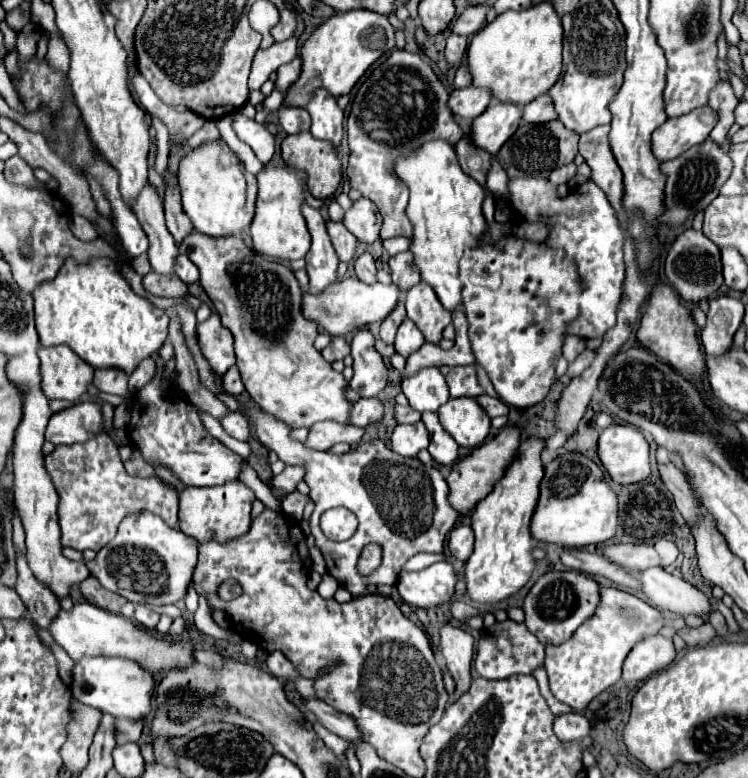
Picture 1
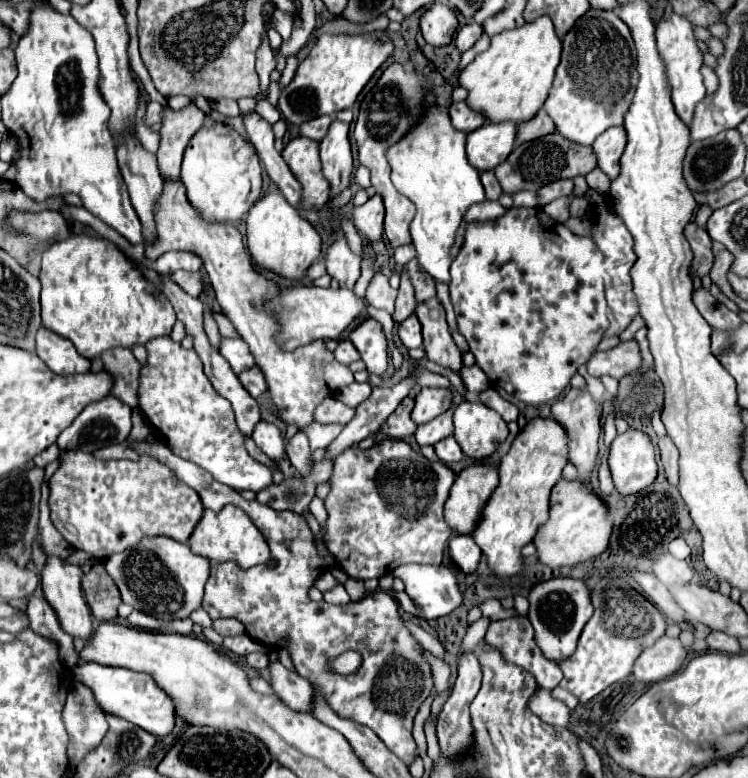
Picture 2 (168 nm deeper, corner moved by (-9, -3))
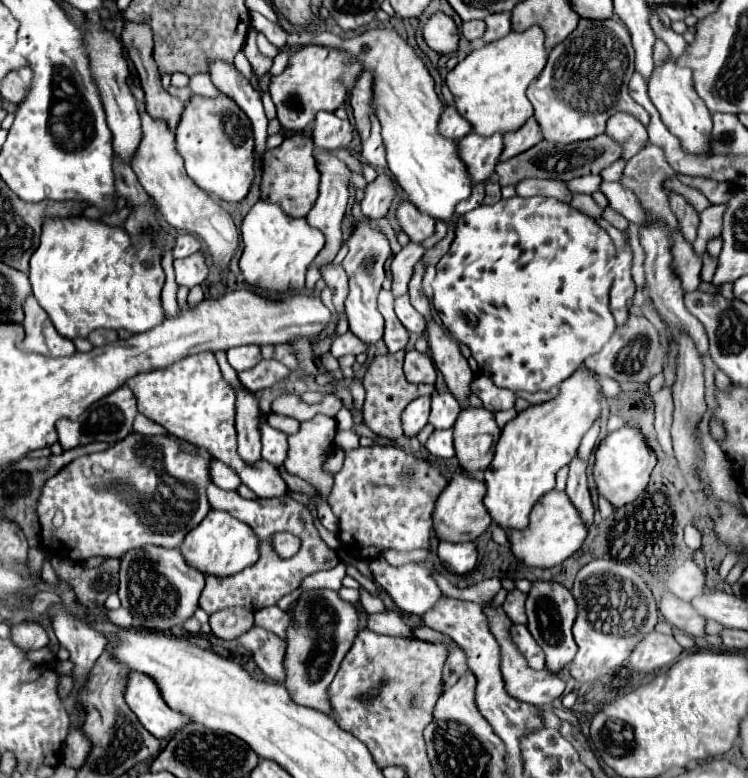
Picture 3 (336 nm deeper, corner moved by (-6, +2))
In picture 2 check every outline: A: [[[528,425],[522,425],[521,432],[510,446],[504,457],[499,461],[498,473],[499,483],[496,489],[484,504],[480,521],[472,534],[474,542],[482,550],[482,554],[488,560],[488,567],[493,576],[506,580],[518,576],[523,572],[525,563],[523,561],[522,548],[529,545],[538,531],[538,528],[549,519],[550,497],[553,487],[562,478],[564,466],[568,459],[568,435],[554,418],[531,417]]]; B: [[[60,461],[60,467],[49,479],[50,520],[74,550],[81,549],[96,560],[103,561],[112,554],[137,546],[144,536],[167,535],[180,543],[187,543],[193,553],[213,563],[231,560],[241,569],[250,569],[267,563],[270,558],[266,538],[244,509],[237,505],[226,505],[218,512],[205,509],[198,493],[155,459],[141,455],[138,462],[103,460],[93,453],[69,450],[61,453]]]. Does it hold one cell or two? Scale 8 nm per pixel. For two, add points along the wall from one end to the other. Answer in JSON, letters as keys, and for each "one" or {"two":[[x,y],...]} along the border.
{"A":"one","B":{"two":[[204,508],[195,525],[187,542]]}}

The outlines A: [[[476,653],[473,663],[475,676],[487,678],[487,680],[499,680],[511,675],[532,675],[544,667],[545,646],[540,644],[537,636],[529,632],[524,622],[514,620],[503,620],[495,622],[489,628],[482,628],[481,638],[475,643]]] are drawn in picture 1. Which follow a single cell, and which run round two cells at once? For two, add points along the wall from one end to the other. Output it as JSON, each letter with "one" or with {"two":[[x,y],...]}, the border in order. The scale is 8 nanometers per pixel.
{"A":"one"}

